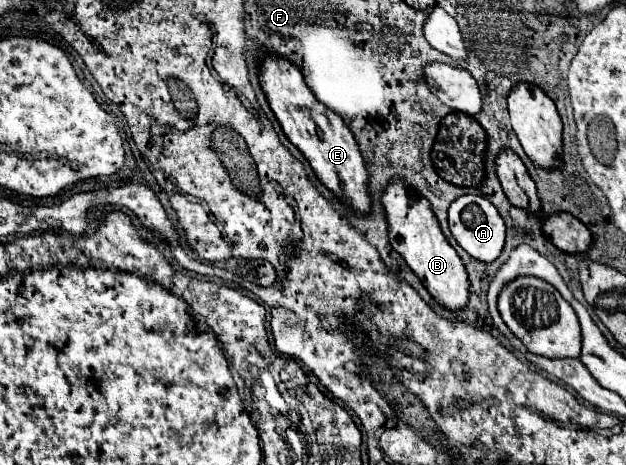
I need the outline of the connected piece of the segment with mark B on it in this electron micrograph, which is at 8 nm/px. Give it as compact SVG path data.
M393 181L385 189L381 203L387 213L389 223L389 241L393 249L407 261L413 273L423 281L429 295L445 309L457 313L469 303L469 275L463 267L457 251L447 243L445 235L439 229L437 217L431 211L431 205L421 195L413 193L403 181Z

